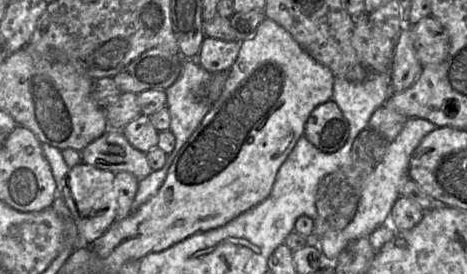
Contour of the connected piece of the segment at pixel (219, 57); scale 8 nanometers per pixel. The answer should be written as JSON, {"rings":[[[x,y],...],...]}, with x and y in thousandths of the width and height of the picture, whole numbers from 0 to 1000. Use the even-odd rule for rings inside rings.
{"rings":[[[439,131],[418,223],[441,259],[460,270],[486,263],[516,172],[512,150],[480,150]]]}

